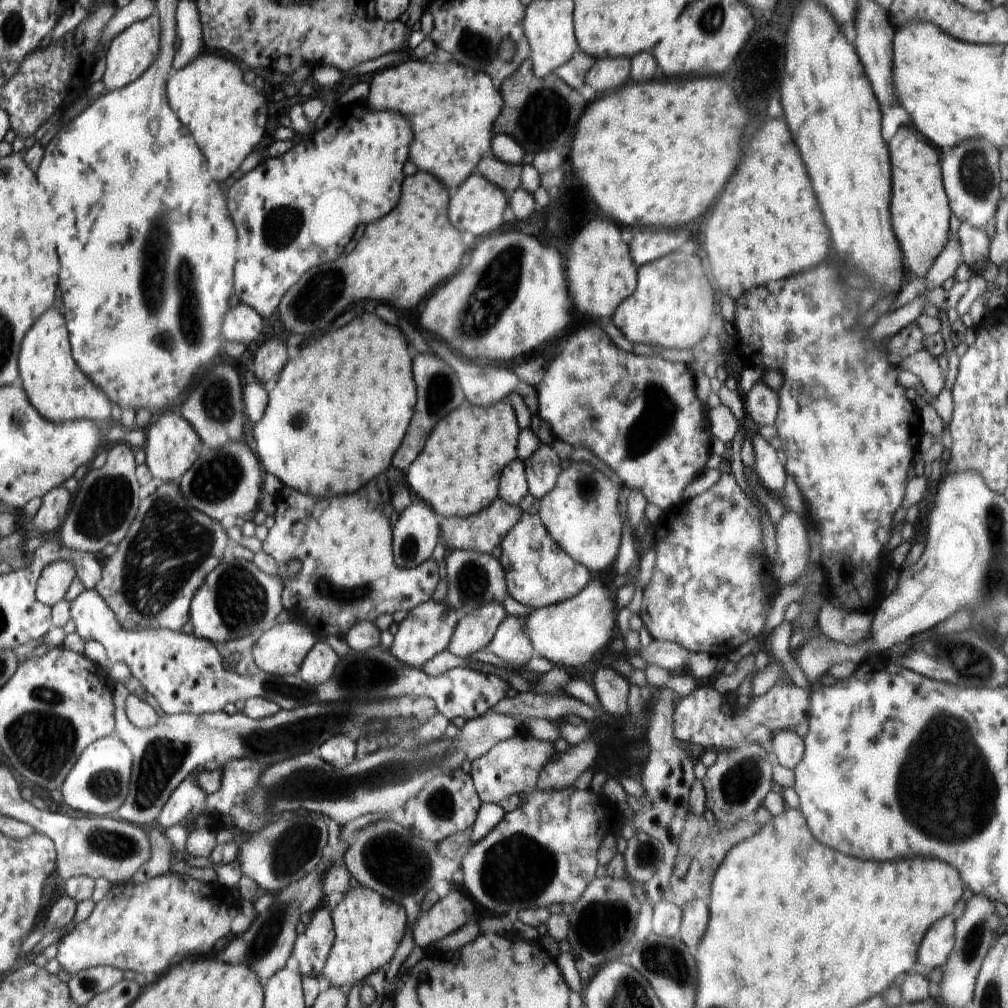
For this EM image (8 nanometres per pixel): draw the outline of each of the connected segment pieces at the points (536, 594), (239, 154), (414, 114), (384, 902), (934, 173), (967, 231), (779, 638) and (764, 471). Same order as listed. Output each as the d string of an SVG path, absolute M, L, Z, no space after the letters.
M524 512L512 532L501 542L502 566L506 571L509 596L528 608L539 609L576 596L587 584L590 571L566 554L549 535L538 515Z
M202 52L188 66L172 73L174 78L170 78L170 86L166 86L170 108L190 134L198 138L198 146L206 150L206 164L214 170L214 178L222 182L254 152L260 144L260 134L264 138L268 122L267 100L242 80L238 64L228 60L228 56L216 56L216 52Z
M413 58L376 71L369 85L370 94L367 102L370 108L374 111L397 111L408 118L413 130L410 160L418 170L442 179L451 195L468 180L482 159L493 156L493 150L490 150L492 124L501 116L504 98L489 74L462 66L454 58L447 63L434 61L434 64L428 64L424 59Z
M359 885L343 895L343 899L332 911L332 917L336 940L320 980L323 987L336 985L348 994L354 984L393 960L396 948L405 937L408 915L400 903Z
M900 126L887 142L891 166L890 216L892 230L901 250L906 271L920 279L930 270L950 236L949 218L952 216L945 193L941 171L940 151L923 138L912 126Z
M961 222L957 239L959 240L963 262L972 271L978 272L989 254L989 239L984 228L976 228L967 222Z
M774 624L768 633L771 635L769 636L770 650L774 654L774 658L784 666L784 670L788 672L792 682L796 686L808 690L810 684L801 668L797 665L793 650L790 648L790 637L794 629L794 627L785 624L780 624L780 626Z
M754 433L751 438L755 463L750 470L756 471L762 486L772 494L778 494L784 489L787 472L785 466L776 456L776 450L760 435Z

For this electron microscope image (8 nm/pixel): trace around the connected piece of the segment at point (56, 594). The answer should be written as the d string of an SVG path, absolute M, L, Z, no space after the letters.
M58 559L42 569L41 578L37 582L36 597L40 602L53 607L62 601L68 592L70 582L74 580L75 566L67 560Z

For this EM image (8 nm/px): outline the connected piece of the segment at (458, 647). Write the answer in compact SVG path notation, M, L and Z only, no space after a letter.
M486 603L476 613L460 615L456 632L449 642L449 651L458 658L470 658L488 646L498 625L506 618L502 603Z

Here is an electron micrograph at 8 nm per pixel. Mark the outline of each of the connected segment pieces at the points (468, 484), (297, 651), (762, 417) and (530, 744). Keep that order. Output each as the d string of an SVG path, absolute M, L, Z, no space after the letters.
M506 402L488 408L465 404L462 410L438 422L438 430L429 436L430 446L426 444L426 450L421 450L422 458L405 472L410 491L433 506L439 517L465 517L488 509L498 496L502 470L517 459L520 428L512 406Z
M288 620L262 630L251 653L258 668L265 673L296 675L305 656L316 644L312 634Z
M756 381L743 399L745 410L760 428L775 424L779 409L779 394L765 382Z
M530 735L509 738L499 742L489 750L489 753L472 762L473 785L481 797L481 802L499 803L510 794L521 797L536 791L539 772L548 760L555 756L554 744L536 740Z

